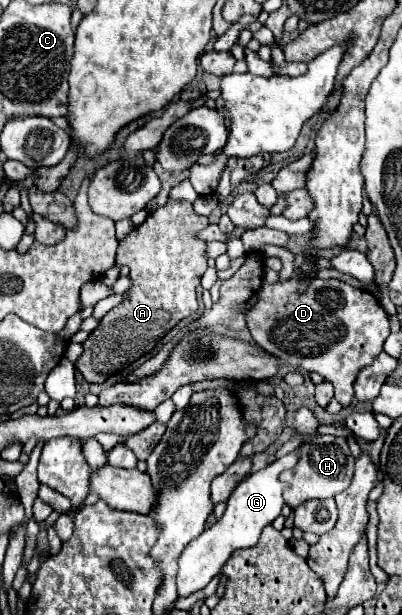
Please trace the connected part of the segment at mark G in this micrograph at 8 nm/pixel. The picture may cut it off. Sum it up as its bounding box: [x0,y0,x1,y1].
[176,452,296,598]

